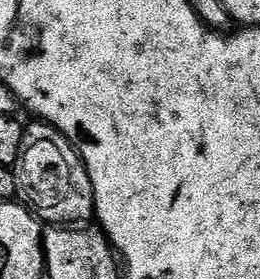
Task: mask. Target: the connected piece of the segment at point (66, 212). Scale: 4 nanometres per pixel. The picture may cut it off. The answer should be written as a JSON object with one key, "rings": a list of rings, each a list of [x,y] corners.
{"rings":[[[34,122],[25,129],[22,153],[18,156],[16,175],[21,199],[43,224],[51,226],[86,226],[95,219],[94,191],[88,170],[78,157],[74,144],[52,125]]]}

